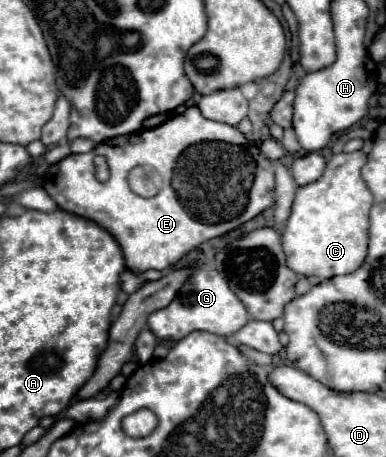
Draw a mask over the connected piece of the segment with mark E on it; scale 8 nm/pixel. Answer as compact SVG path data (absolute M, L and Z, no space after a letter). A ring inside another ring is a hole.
M190 106L186 112L172 116L156 128L110 138L86 154L70 154L64 160L52 164L44 176L44 190L62 210L90 218L104 226L104 230L108 230L118 240L128 270L142 274L146 270L164 270L174 266L202 242L224 236L270 208L274 204L274 166L236 126L212 122L204 118L196 106ZM94 156L106 158L110 170L110 178L106 182L96 180ZM134 166L152 166L162 176L164 188L152 198L134 194L128 188L128 172Z

